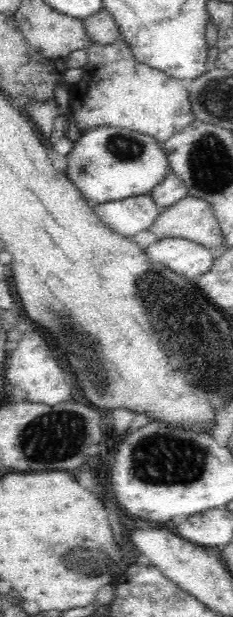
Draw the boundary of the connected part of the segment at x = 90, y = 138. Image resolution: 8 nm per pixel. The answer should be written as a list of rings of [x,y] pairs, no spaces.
[[[110,126],[84,131],[66,157],[67,177],[92,205],[148,194],[170,171],[167,154],[158,147],[158,140],[148,134]]]

